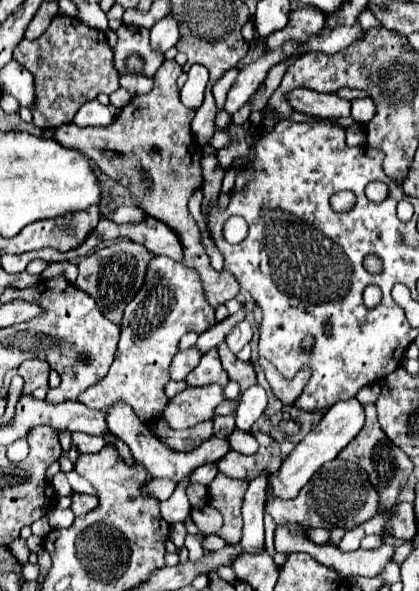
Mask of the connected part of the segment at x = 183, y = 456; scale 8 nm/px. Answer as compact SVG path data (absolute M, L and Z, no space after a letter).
M113 403L113 407L109 407L105 411L105 419L107 419L109 431L113 435L117 435L119 439L123 439L131 447L133 457L139 463L143 463L153 477L169 477L173 481L181 481L185 475L193 473L193 469L197 469L197 467L201 467L205 463L215 463L217 459L221 459L221 455L225 455L227 451L231 451L229 439L221 439L221 437L211 437L201 447L197 447L197 449L193 449L189 453L171 451L159 439L155 439L155 435L145 427L145 423L141 423L141 419L137 417L137 413L127 403Z

